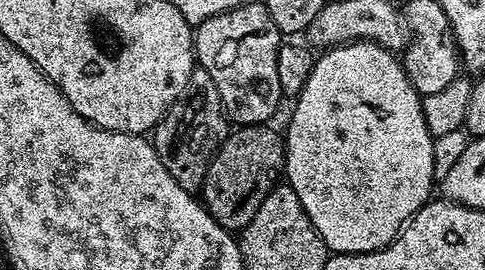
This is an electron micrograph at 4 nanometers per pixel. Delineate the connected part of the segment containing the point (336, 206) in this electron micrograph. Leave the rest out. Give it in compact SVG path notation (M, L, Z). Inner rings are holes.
M344 42L340 46L332 46L323 49L315 57L314 67L308 76L308 84L293 99L294 111L290 114L290 123L284 129L284 141L286 144L286 169L284 178L288 185L300 196L300 204L304 204L304 212L308 212L308 220L316 228L316 232L324 240L327 251L336 254L363 254L384 248L400 233L402 227L409 222L410 217L421 206L431 201L436 190L434 181L434 165L432 164L432 148L434 147L434 135L428 132L428 126L422 112L423 95L413 86L406 75L406 67L400 61L399 55L392 50L386 50L383 46L377 46L374 42Z

